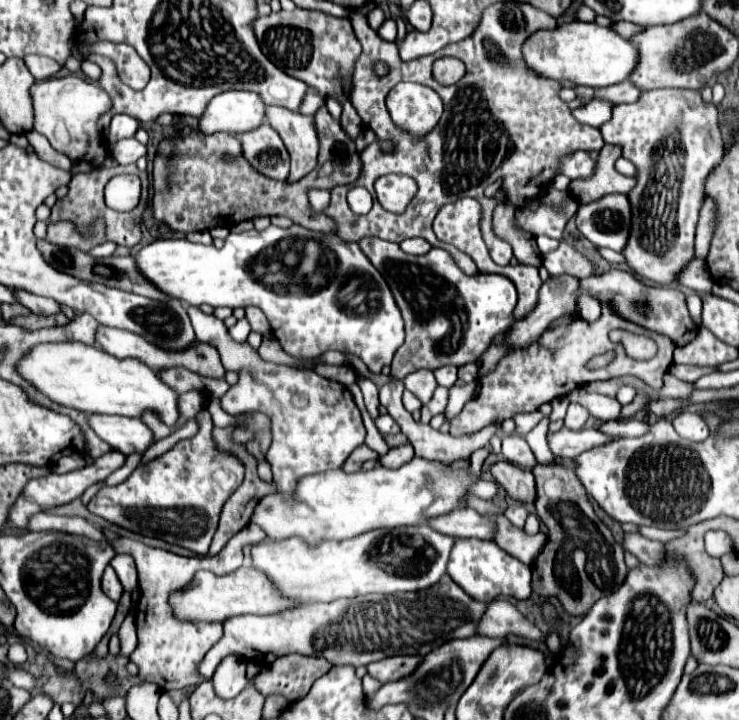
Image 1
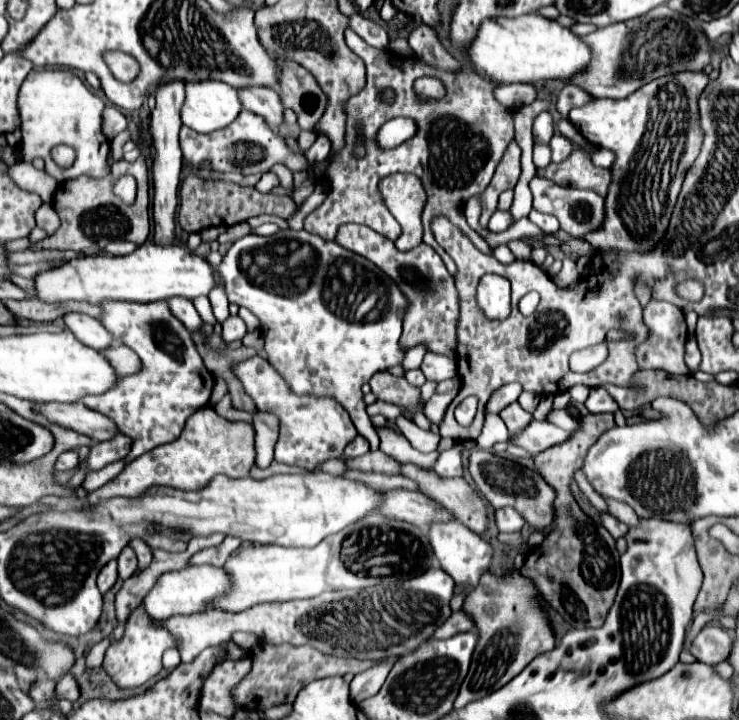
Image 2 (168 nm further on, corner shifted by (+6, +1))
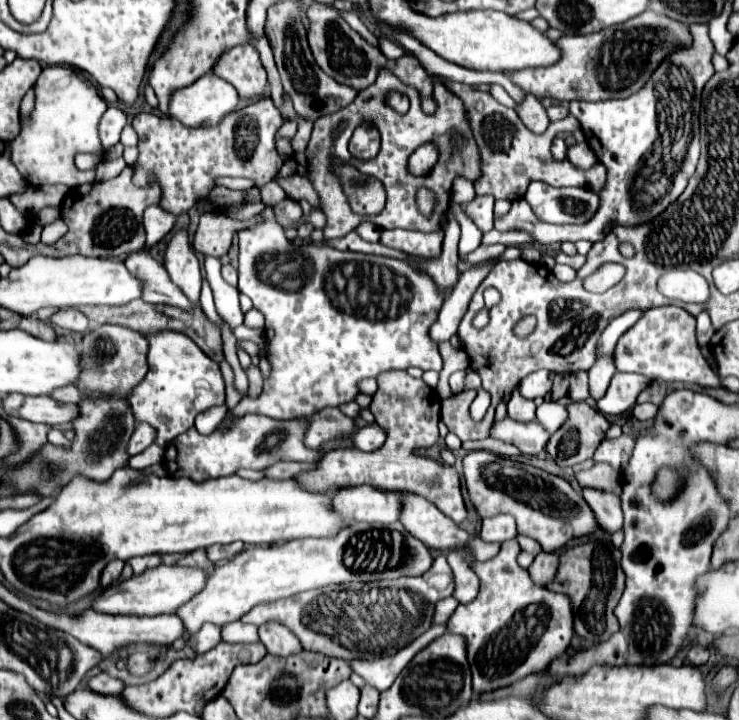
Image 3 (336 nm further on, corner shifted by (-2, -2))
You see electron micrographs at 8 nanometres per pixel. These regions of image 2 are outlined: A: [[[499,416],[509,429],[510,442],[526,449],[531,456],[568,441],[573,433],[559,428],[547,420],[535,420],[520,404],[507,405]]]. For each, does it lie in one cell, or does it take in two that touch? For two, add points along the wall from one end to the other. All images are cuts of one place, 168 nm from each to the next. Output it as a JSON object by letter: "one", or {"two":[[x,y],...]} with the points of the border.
{"A":{"two":[[533,417],[524,428],[510,438]]}}

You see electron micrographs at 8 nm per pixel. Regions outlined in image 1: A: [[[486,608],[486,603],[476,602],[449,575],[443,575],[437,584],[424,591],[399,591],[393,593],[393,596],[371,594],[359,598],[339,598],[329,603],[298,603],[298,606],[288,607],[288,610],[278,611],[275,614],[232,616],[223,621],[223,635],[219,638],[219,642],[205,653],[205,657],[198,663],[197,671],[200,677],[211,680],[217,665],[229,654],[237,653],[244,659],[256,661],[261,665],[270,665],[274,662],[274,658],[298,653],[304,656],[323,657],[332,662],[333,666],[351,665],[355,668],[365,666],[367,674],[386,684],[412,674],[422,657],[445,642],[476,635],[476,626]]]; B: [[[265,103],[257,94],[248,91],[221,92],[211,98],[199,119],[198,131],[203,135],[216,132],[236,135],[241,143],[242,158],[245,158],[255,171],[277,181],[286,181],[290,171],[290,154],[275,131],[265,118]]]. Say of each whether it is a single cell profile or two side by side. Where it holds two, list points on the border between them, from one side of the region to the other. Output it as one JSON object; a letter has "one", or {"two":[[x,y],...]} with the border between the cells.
{"A":{"two":[[420,658],[414,654],[397,654],[373,661],[367,666]]},"B":{"two":[[265,121],[250,129],[236,135]]}}

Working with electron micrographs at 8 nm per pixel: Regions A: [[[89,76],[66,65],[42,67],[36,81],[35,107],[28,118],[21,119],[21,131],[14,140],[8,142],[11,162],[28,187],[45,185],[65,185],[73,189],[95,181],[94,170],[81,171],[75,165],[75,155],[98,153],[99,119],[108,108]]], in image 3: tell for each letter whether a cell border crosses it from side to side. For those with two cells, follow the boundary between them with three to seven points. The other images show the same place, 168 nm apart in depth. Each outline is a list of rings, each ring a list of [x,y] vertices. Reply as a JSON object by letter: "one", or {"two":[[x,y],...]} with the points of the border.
{"A":"one"}

